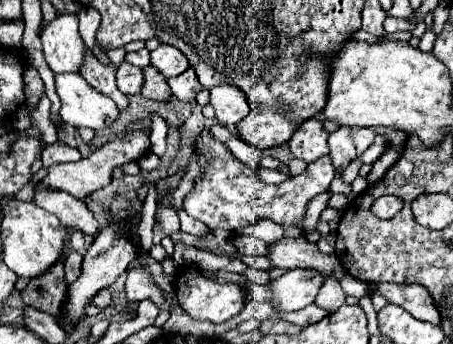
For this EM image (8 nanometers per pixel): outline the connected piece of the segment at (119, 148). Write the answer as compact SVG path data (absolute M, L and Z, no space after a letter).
M148 130L126 132L124 136L120 136L120 138L112 140L112 142L108 142L108 144L104 144L102 148L94 150L88 158L82 158L80 162L50 166L48 174L46 174L46 182L48 182L48 186L56 186L56 190L64 190L64 192L76 196L78 200L84 200L94 190L100 190L100 188L110 184L112 170L116 166L124 166L128 162L136 162L144 154L148 154L148 150L150 150L150 132Z

